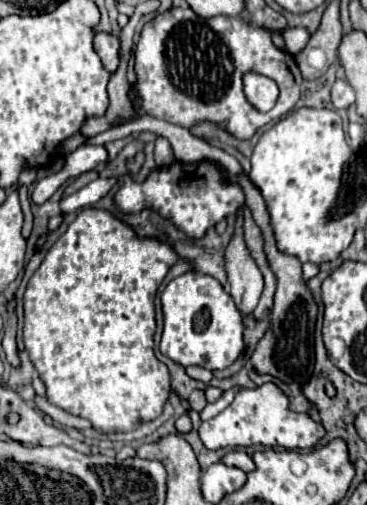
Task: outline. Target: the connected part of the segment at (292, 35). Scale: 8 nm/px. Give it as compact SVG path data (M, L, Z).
M294 27L294 29L286 29L284 31L284 41L286 41L286 49L292 53L292 55L298 55L306 43L310 39L310 33L304 29L304 27Z

